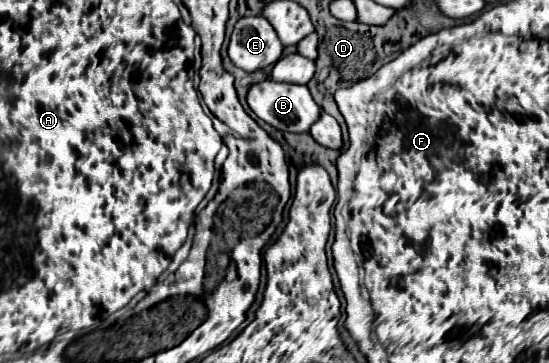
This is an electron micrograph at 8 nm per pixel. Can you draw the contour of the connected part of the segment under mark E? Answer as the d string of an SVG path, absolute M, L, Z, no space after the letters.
M241 17L235 23L229 41L229 57L239 69L257 71L273 65L279 61L281 51L283 45L265 17Z

